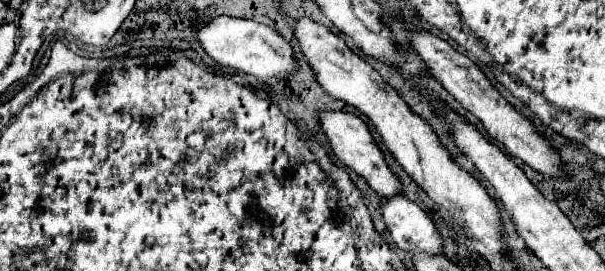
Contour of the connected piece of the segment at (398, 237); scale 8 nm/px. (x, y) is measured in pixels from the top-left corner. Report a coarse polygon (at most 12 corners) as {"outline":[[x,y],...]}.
{"outline":[[403,193],[381,197],[395,245],[411,255],[441,253],[425,211]]}

